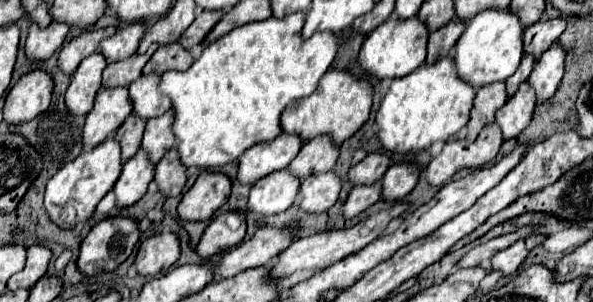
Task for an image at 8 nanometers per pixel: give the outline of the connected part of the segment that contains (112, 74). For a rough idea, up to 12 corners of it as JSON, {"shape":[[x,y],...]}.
{"shape":[[156,52],[108,64],[102,78],[104,88],[128,86],[138,80],[144,64]]}

